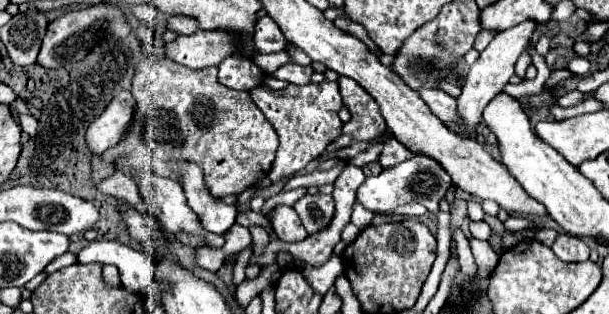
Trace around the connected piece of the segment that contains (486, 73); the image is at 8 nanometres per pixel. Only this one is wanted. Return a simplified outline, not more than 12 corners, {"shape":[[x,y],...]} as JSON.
{"shape":[[531,19],[481,51],[457,97],[455,131],[475,139],[485,105],[531,43]]}

